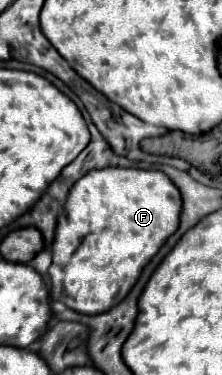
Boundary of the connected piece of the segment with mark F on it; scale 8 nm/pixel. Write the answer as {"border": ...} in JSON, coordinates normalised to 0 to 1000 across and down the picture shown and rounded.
{"border":[[[622,448],[405,453],[315,501],[288,560],[261,576],[234,645],[234,704],[216,715],[225,789],[360,837],[459,837],[495,827],[613,757],[640,715],[721,667],[748,635],[793,619],[802,576],[811,512],[793,512],[793,496],[775,496],[748,464]]]}

